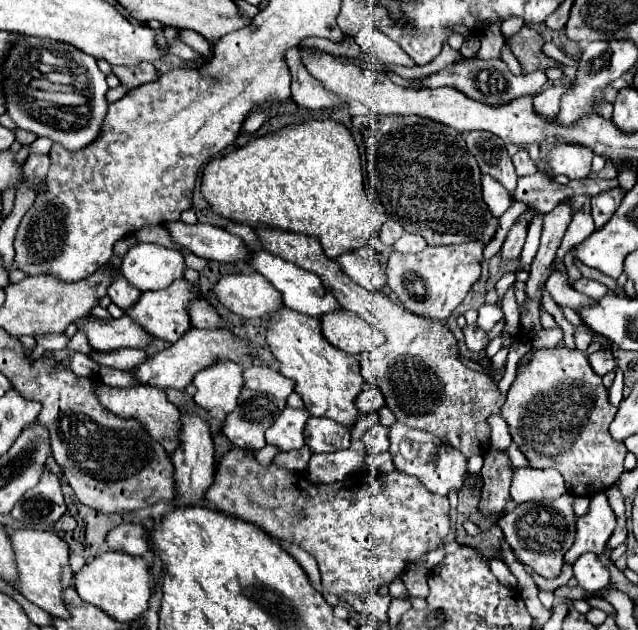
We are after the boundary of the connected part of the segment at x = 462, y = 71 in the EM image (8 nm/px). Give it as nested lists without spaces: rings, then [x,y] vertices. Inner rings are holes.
[[[461,58],[459,62],[453,62],[451,66],[435,72],[435,74],[429,74],[425,78],[419,78],[415,80],[421,88],[441,88],[441,86],[453,86],[457,90],[461,90],[463,94],[467,94],[469,98],[473,100],[479,100],[483,104],[489,104],[489,106],[503,106],[519,96],[525,96],[525,94],[531,94],[535,96],[543,84],[547,82],[547,76],[543,72],[533,72],[533,74],[525,74],[525,76],[513,76],[511,70],[505,66],[505,62],[501,60],[481,60],[481,58]]]

